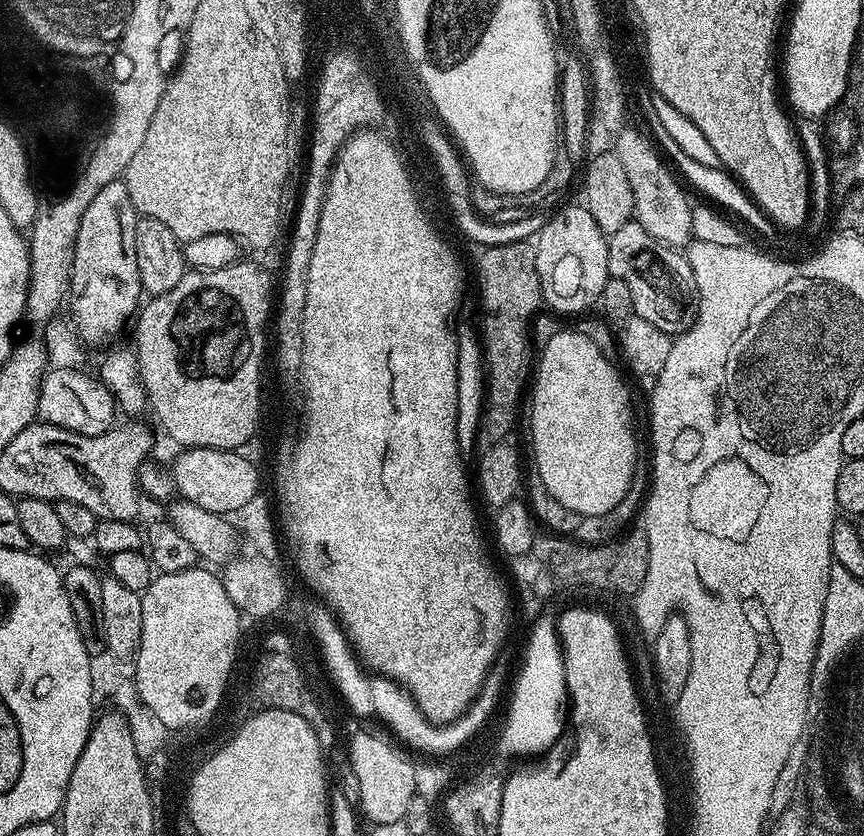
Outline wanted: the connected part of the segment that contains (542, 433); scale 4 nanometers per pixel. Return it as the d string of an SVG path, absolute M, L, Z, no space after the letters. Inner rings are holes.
M568 330L568 332L554 333L545 342L544 353L541 356L539 353L534 364L534 383L530 388L530 396L532 392L532 456L536 459L534 470L542 478L546 490L552 497L562 502L566 510L574 510L578 514L606 514L606 510L613 510L614 506L618 505L618 502L621 502L627 494L638 457L636 432L632 429L632 400L628 397L628 388L624 385L619 370L612 363L609 357L602 354L602 350L598 350L598 346L594 346L594 342L590 342L590 338L578 334L575 330Z

